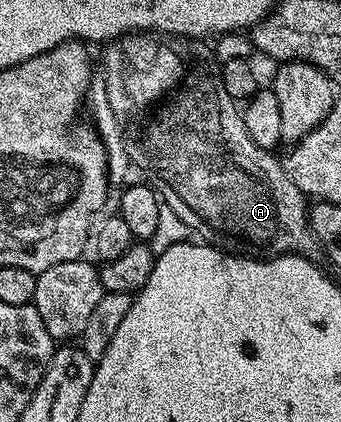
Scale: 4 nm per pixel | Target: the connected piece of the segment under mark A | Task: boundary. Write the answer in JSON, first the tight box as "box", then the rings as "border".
{"box":[101,34,317,258],"border":[[[128,34],[126,36],[119,36],[116,40],[106,41],[104,48],[107,49],[105,49],[103,52],[103,75],[101,75],[101,81],[105,88],[105,94],[107,95],[109,106],[112,107],[113,114],[116,115],[116,120],[119,123],[120,132],[123,135],[124,148],[127,151],[130,163],[134,165],[136,169],[137,167],[144,168],[149,175],[156,176],[156,178],[159,179],[157,182],[154,181],[153,187],[155,191],[159,193],[162,203],[166,205],[166,207],[168,204],[168,206],[171,207],[177,215],[179,215],[180,222],[183,224],[188,224],[188,226],[191,227],[197,235],[199,235],[196,237],[202,238],[207,242],[220,242],[219,240],[228,240],[228,244],[225,244],[226,251],[236,254],[246,254],[252,258],[270,258],[273,256],[286,256],[288,254],[311,254],[311,251],[316,251],[317,241],[314,232],[311,230],[308,197],[304,196],[303,191],[297,186],[293,186],[293,178],[289,178],[289,174],[285,174],[280,157],[276,155],[274,151],[257,146],[253,142],[253,138],[249,138],[249,130],[245,130],[245,122],[243,121],[243,114],[240,105],[233,98],[229,98],[229,94],[225,94],[225,86],[221,86],[221,74],[219,73],[219,68],[217,67],[217,60],[215,64],[214,58],[211,57],[211,48],[207,44],[210,43],[204,42],[199,38],[175,38],[170,40],[166,35],[163,34]]]}

